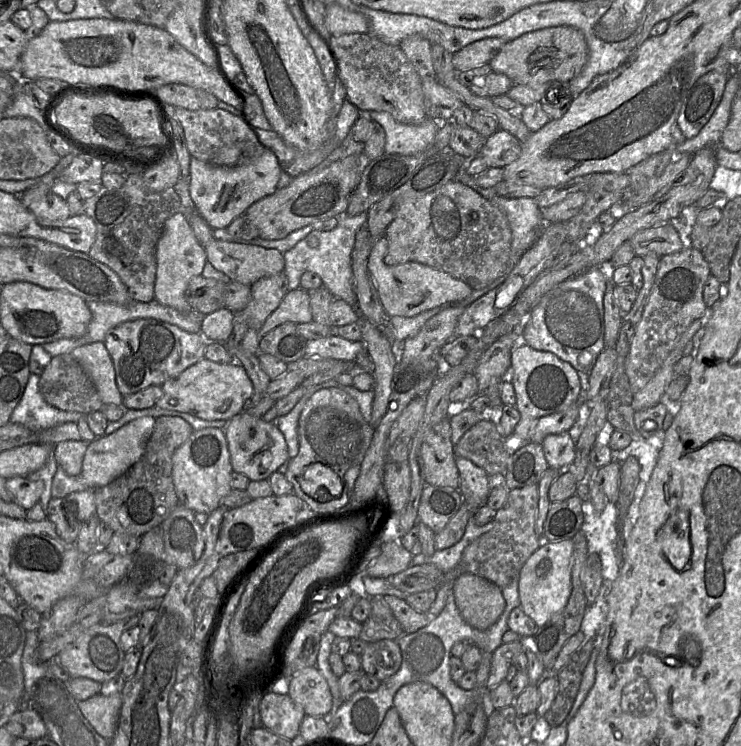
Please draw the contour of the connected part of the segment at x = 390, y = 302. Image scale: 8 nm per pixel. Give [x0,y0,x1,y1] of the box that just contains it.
[368,234,473,317]

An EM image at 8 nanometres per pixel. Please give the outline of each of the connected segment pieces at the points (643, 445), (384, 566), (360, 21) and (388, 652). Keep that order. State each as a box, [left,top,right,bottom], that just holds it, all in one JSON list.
[[623,430,665,482],[365,542,412,578],[325,4,369,36],[360,639,402,681]]

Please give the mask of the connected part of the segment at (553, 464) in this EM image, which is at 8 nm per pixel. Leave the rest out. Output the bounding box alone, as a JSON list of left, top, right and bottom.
[541,432,575,470]

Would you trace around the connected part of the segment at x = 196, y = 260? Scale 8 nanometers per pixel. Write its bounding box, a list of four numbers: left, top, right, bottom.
[154,212,207,313]

